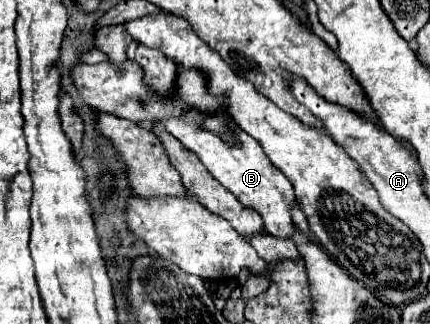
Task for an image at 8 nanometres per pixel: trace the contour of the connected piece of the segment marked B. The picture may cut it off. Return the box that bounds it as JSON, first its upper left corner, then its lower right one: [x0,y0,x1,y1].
[164,111,296,239]

